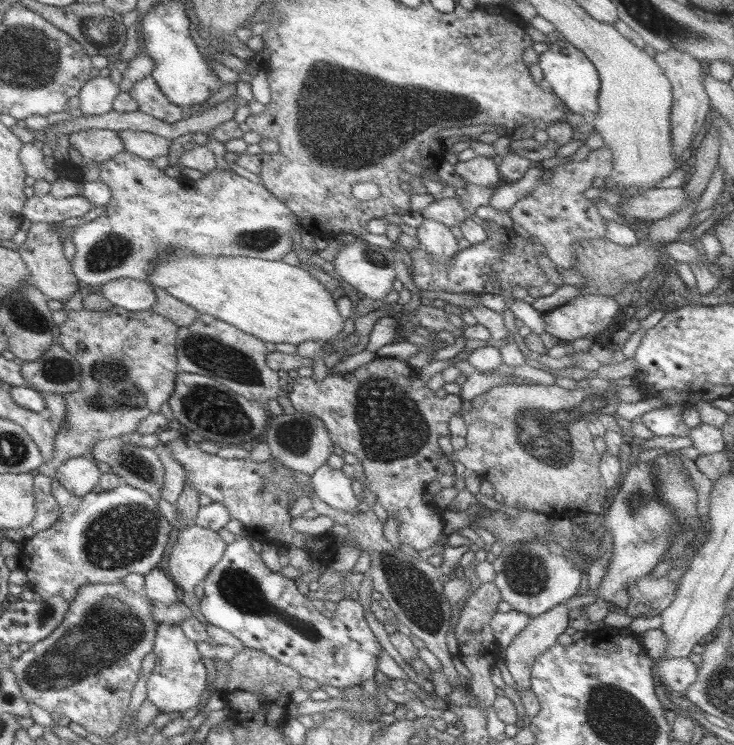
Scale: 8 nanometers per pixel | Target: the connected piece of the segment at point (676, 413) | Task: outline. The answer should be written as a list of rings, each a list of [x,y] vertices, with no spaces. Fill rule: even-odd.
[[[671,406],[671,408],[658,408],[645,412],[638,421],[654,432],[654,436],[689,436],[688,428],[684,424],[682,413],[684,408]]]

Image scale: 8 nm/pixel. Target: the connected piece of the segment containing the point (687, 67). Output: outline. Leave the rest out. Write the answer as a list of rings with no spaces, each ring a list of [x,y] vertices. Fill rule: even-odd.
[[[668,50],[668,52],[662,53],[657,52],[654,60],[672,85],[673,103],[670,115],[670,136],[672,136],[674,152],[676,152],[679,158],[682,158],[682,152],[690,146],[694,137],[704,126],[706,116],[708,116],[708,112],[712,109],[705,91],[705,75],[702,73],[702,64],[696,58],[676,50]]]

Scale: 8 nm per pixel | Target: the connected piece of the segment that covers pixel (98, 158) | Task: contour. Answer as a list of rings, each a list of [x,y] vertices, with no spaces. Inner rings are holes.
[[[82,130],[70,134],[70,145],[82,156],[83,163],[103,163],[124,150],[124,143],[118,133],[112,130]]]

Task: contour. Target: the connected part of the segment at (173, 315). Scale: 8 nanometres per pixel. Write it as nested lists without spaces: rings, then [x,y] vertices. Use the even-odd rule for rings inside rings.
[[[153,287],[156,302],[151,306],[151,311],[176,323],[178,328],[191,325],[199,316],[199,312],[192,306],[174,298],[165,290]]]

